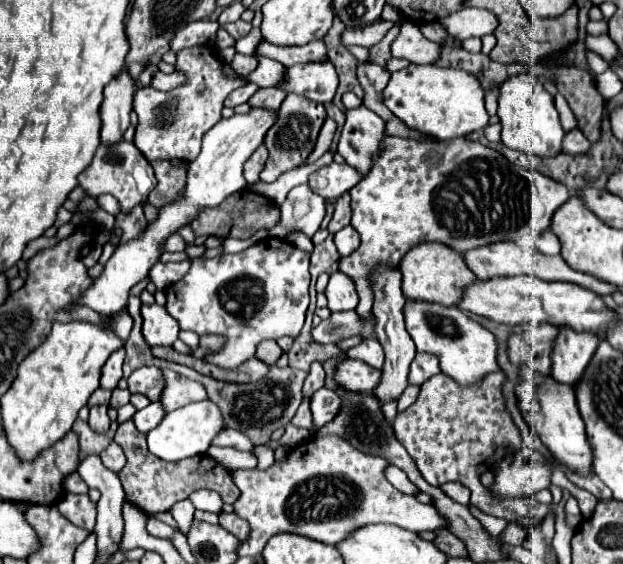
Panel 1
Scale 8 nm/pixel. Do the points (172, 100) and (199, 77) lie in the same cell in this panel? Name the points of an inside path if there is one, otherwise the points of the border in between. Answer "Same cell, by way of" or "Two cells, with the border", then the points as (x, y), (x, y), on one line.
Same cell, by way of (187, 92)

